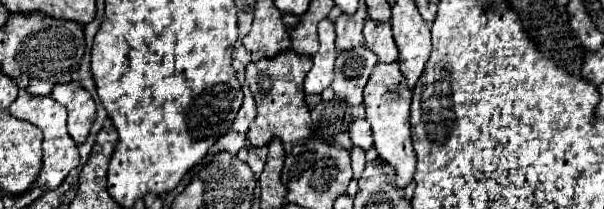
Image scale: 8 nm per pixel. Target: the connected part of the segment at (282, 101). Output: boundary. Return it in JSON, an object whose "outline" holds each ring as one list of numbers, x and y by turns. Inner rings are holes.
{"outline":[[294,51,280,53,274,59,260,59,258,63,246,65,246,81,256,99,258,115,248,129,248,139,254,147,268,145,272,139,282,139,284,151,292,151,296,141,308,139,312,135,312,119,310,111,304,105,302,81,312,67,312,57,298,55]]}

